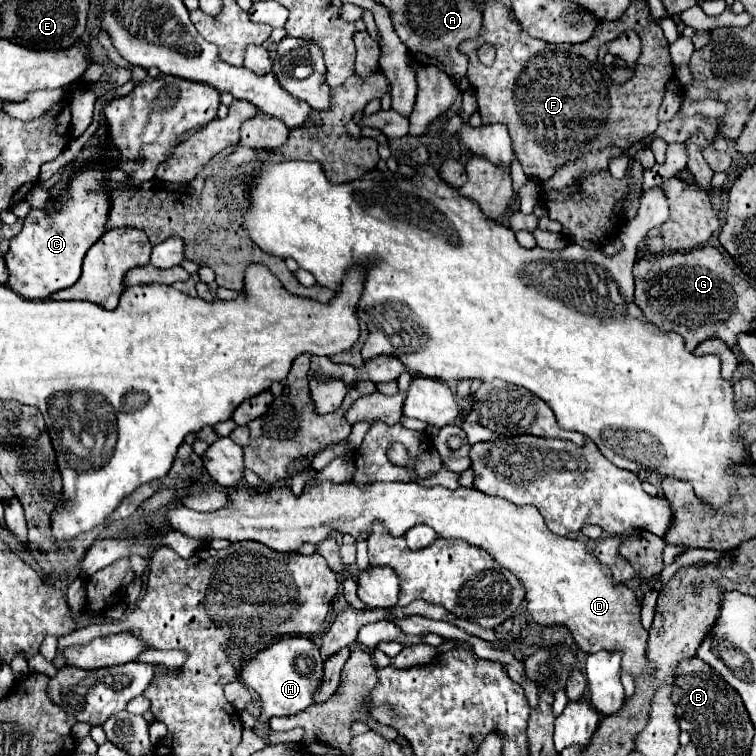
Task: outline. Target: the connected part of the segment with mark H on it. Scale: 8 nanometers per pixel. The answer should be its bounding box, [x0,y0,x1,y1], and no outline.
[241,636,323,720]

